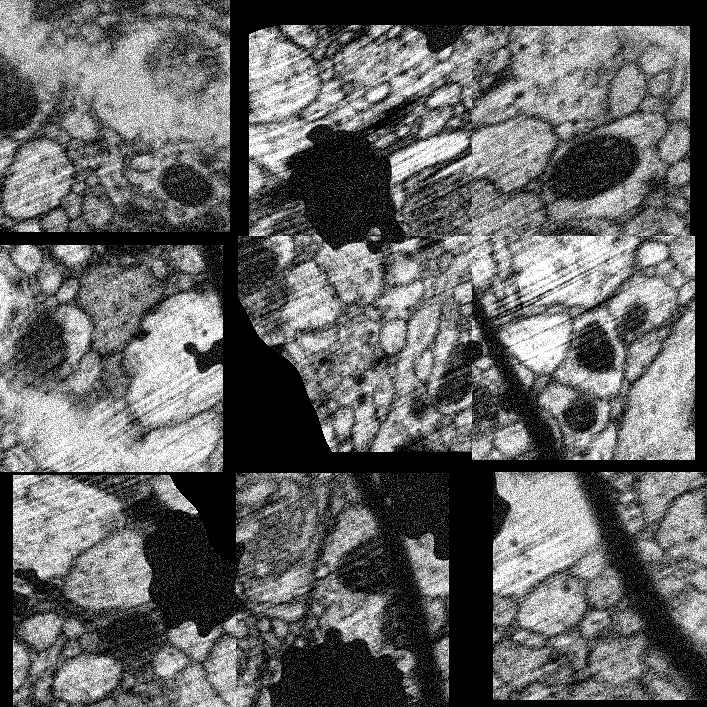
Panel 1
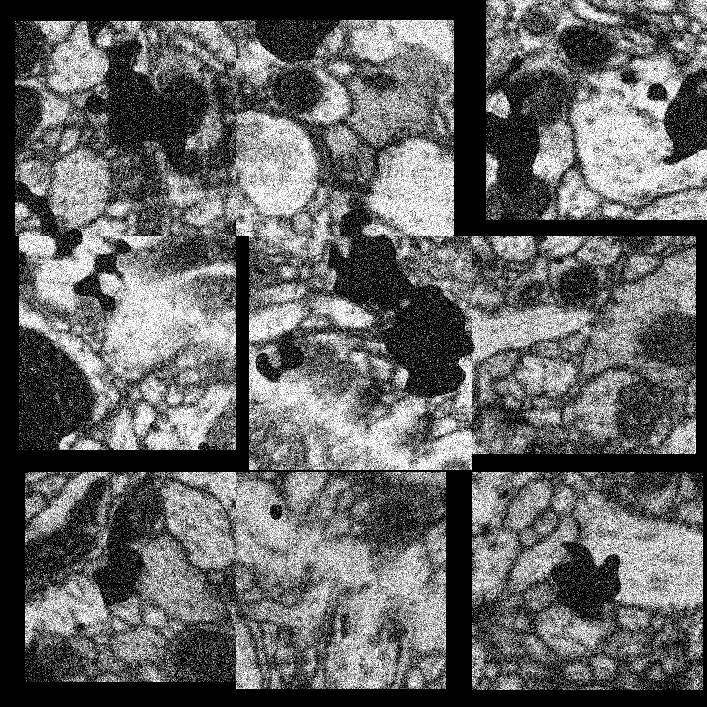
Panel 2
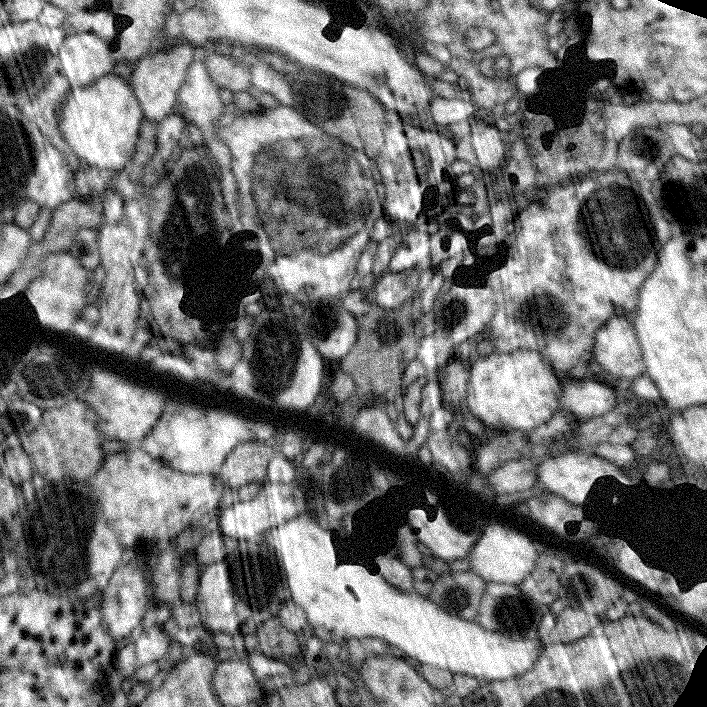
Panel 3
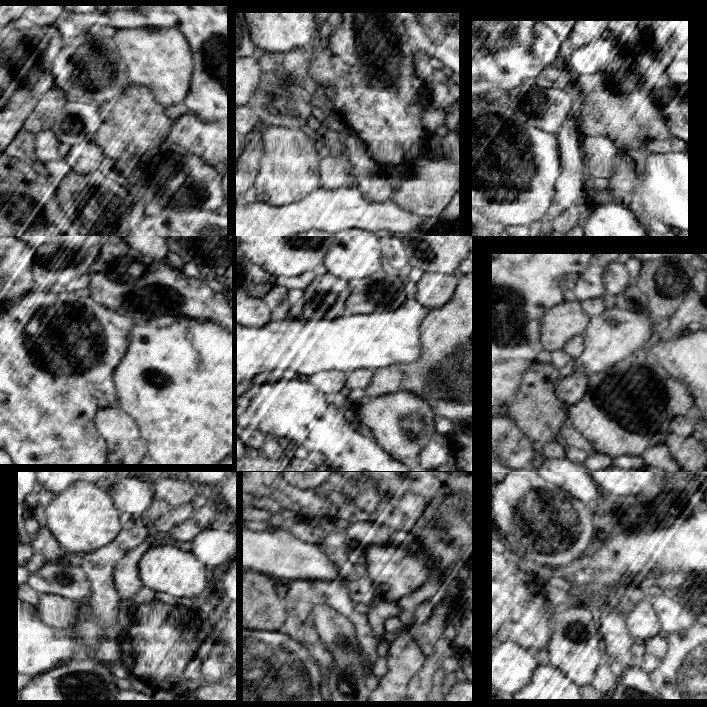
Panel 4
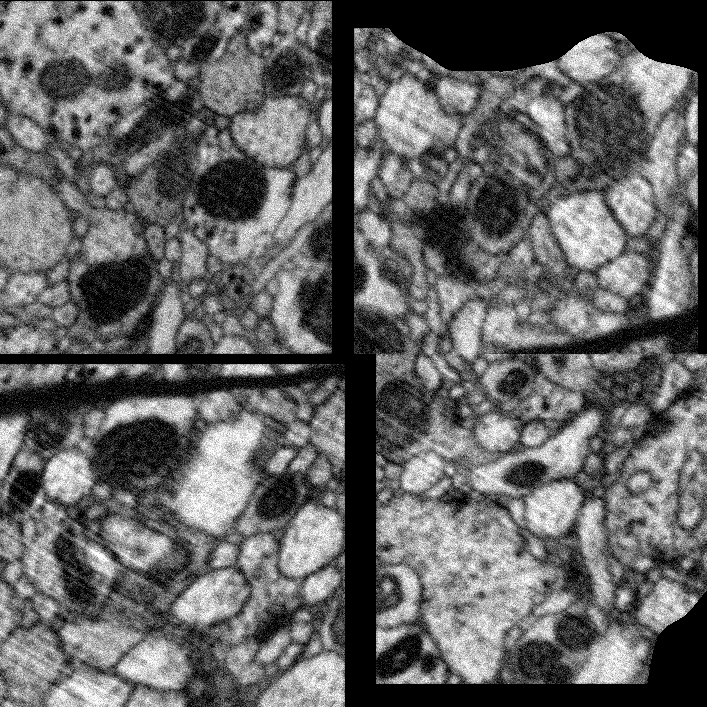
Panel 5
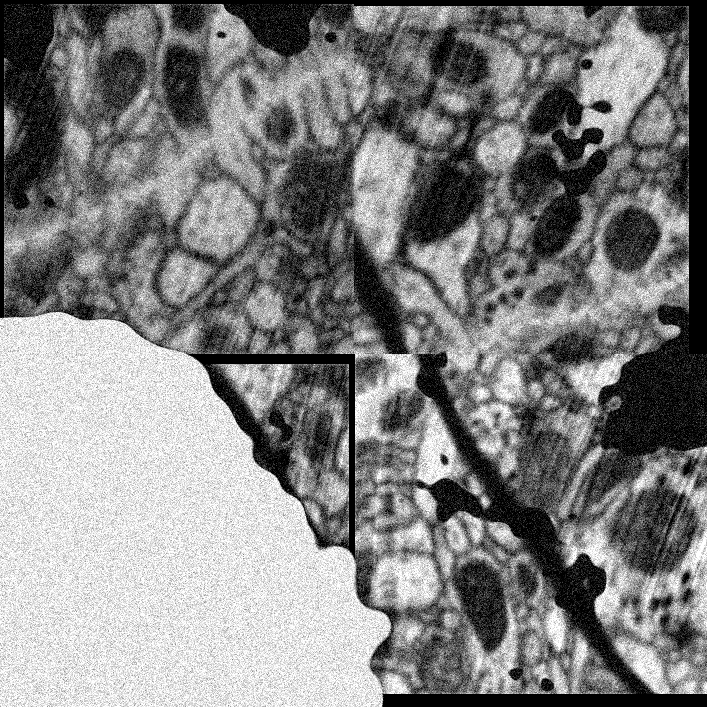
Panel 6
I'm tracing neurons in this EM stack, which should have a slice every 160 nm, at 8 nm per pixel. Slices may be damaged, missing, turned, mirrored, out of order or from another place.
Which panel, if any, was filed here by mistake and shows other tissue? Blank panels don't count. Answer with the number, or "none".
none

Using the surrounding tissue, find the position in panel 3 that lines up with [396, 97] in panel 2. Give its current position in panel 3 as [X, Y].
[383, 344]

